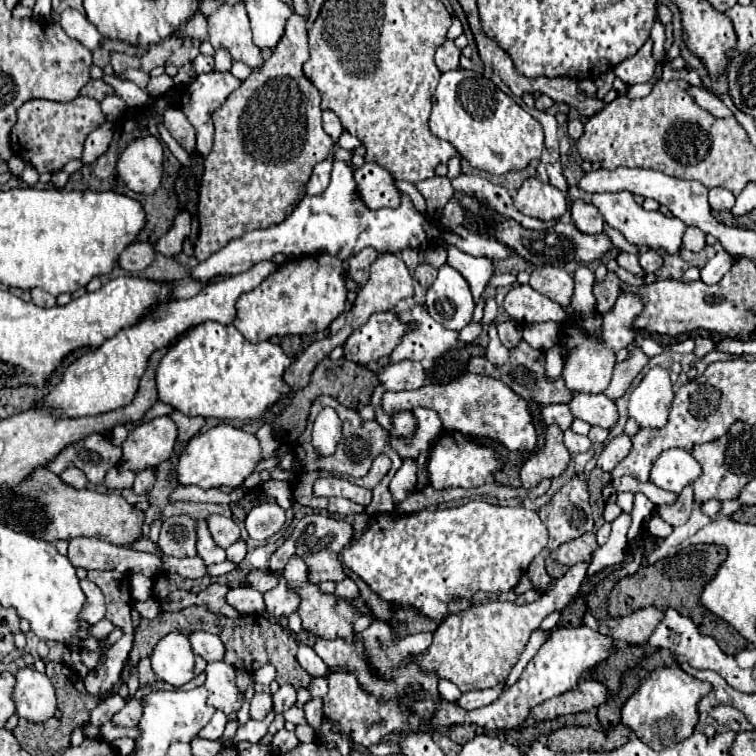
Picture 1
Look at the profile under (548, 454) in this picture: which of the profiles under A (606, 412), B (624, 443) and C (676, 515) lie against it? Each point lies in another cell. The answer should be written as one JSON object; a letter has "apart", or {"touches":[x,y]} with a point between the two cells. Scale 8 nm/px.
{"A":"apart","B":"apart","C":"apart"}

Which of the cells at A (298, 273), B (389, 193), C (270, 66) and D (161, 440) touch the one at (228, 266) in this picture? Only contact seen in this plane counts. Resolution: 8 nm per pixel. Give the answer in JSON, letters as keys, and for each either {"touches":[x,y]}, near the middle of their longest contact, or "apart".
{"A":{"touches":[320,253]},"B":{"touches":[366,203]},"C":{"touches":[253,230]},"D":"apart"}

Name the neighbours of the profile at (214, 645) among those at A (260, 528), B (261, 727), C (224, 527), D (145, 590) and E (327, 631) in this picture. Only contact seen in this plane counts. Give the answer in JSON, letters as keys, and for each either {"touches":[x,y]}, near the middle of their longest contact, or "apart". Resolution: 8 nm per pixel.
{"A":"apart","B":"apart","C":"apart","D":"apart","E":"apart"}

